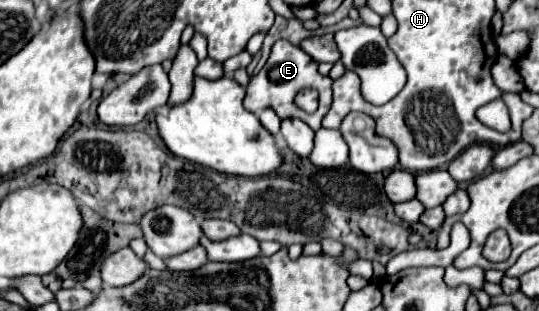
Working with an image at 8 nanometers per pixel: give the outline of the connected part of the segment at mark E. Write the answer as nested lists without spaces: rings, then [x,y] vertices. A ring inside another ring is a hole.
[[[279,40],[271,48],[271,54],[269,54],[269,60],[265,62],[265,66],[251,78],[243,102],[245,102],[245,108],[249,112],[253,112],[253,114],[257,114],[259,110],[271,108],[271,110],[275,110],[275,114],[281,120],[285,120],[285,118],[301,118],[313,130],[319,130],[323,116],[331,108],[331,78],[319,74],[317,62],[309,54],[305,54],[299,46],[295,46],[295,44],[287,42],[287,40]],[[301,88],[319,90],[319,110],[315,114],[307,114],[307,112],[303,112],[301,108],[297,108],[293,104],[293,98]]]

